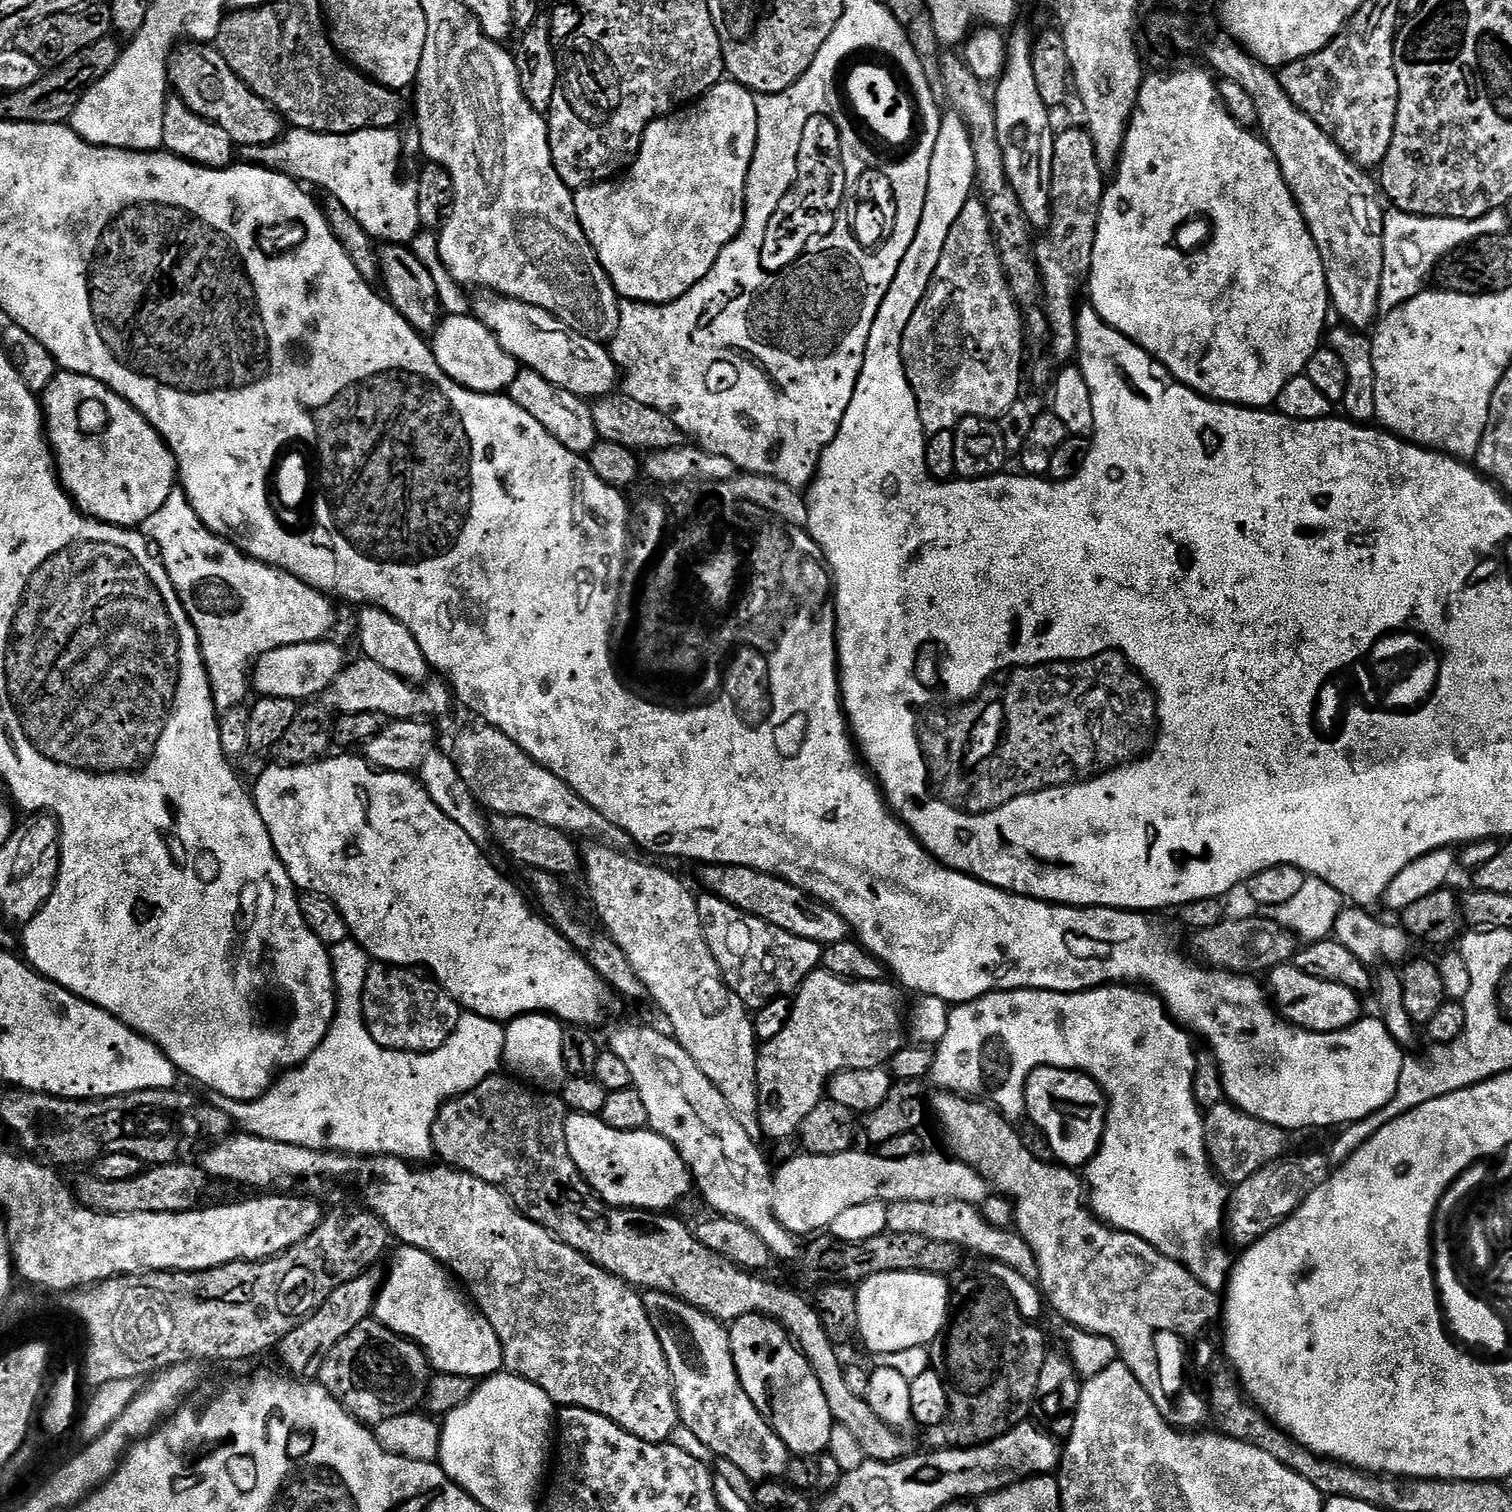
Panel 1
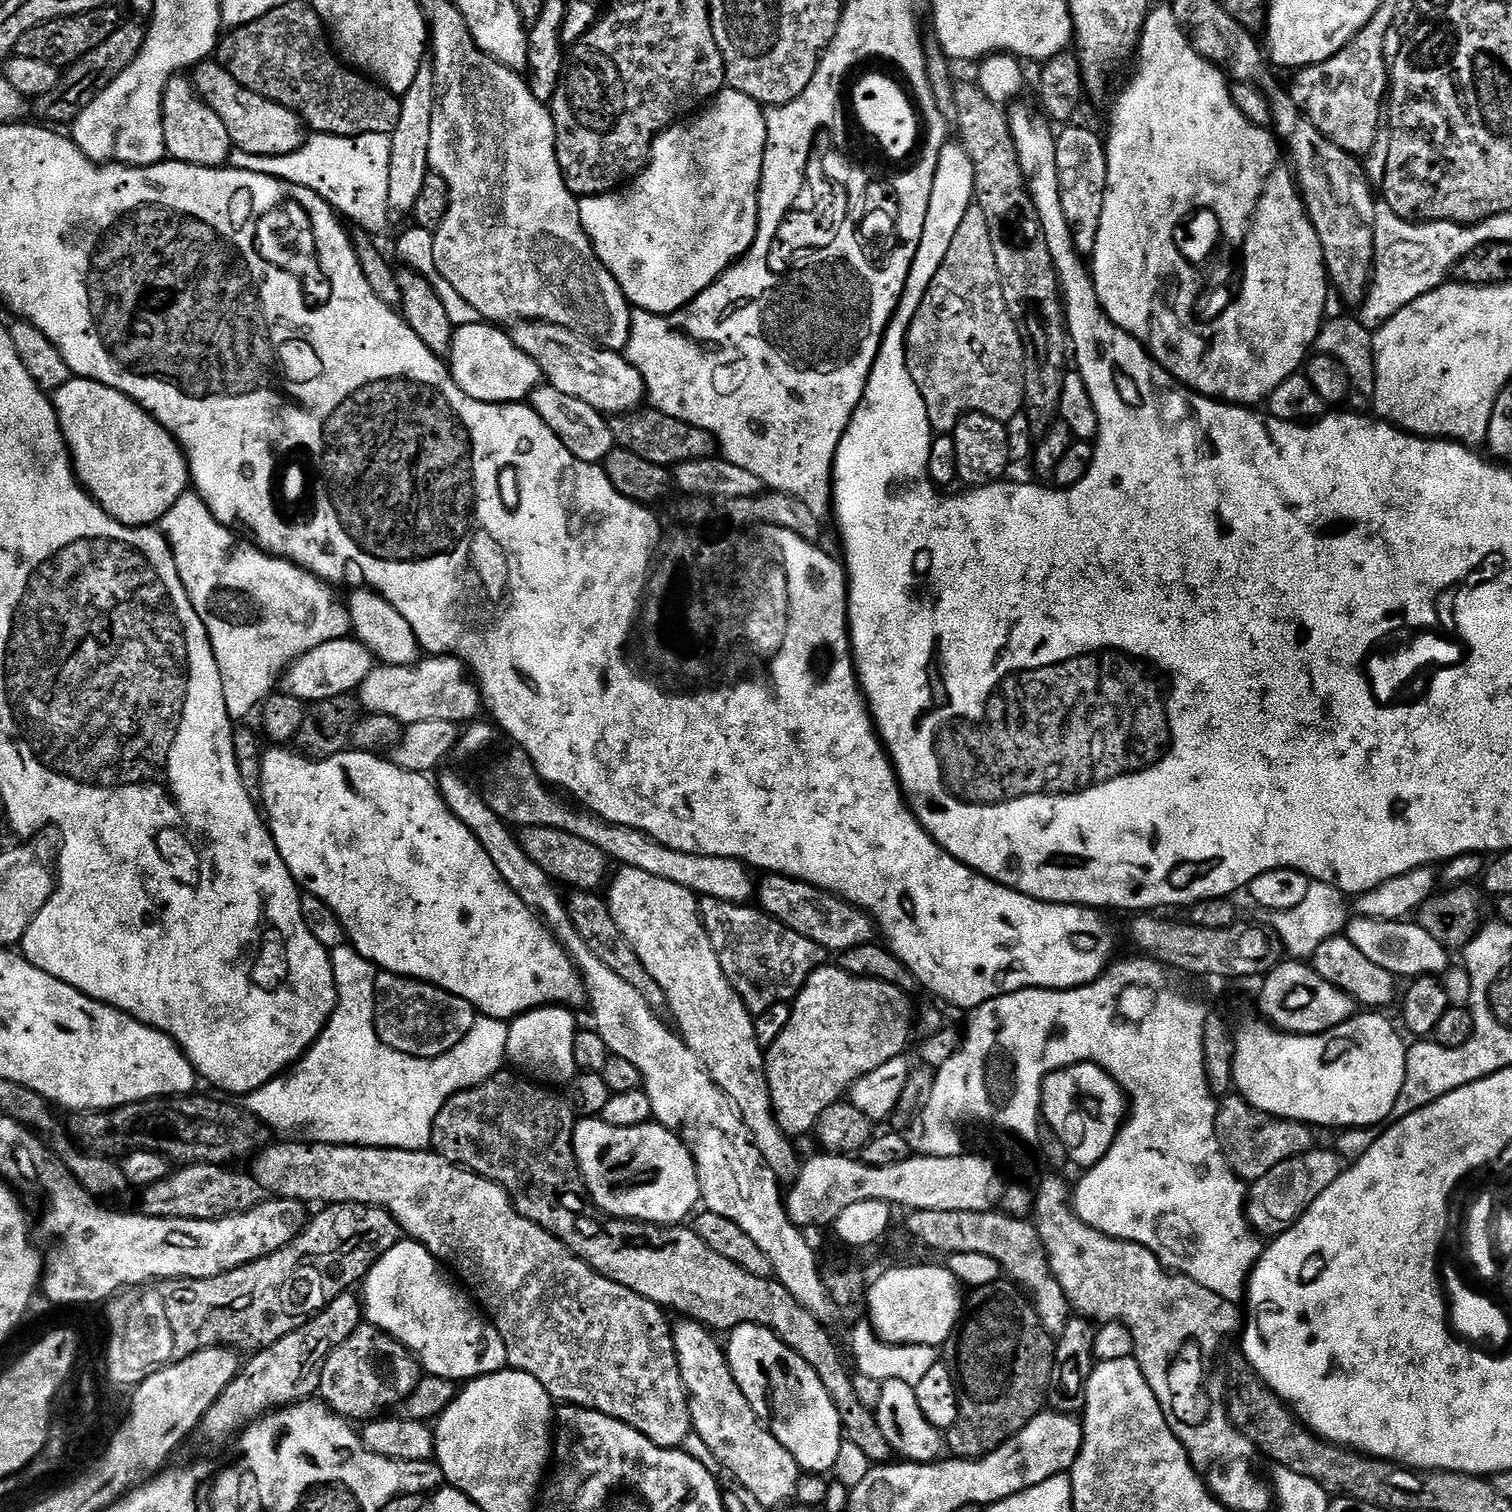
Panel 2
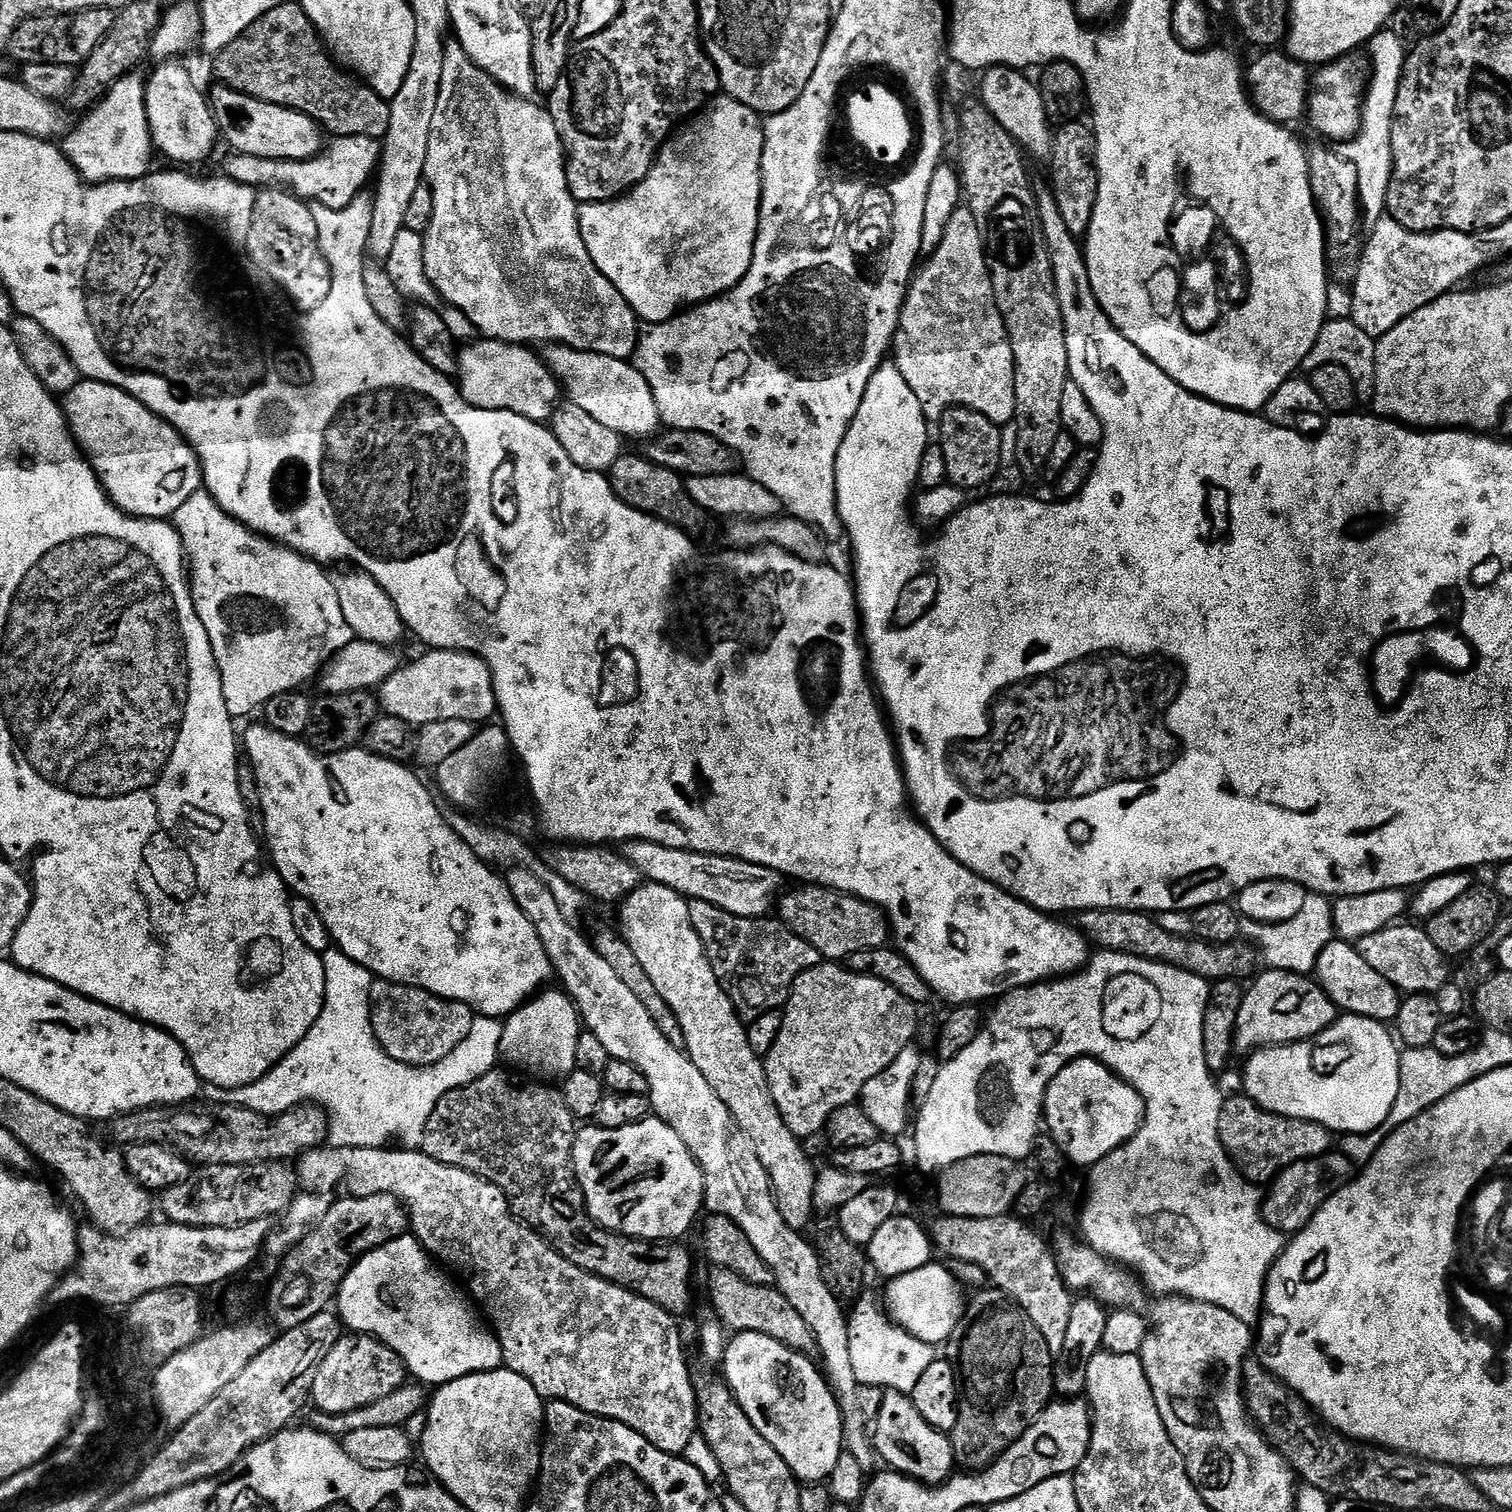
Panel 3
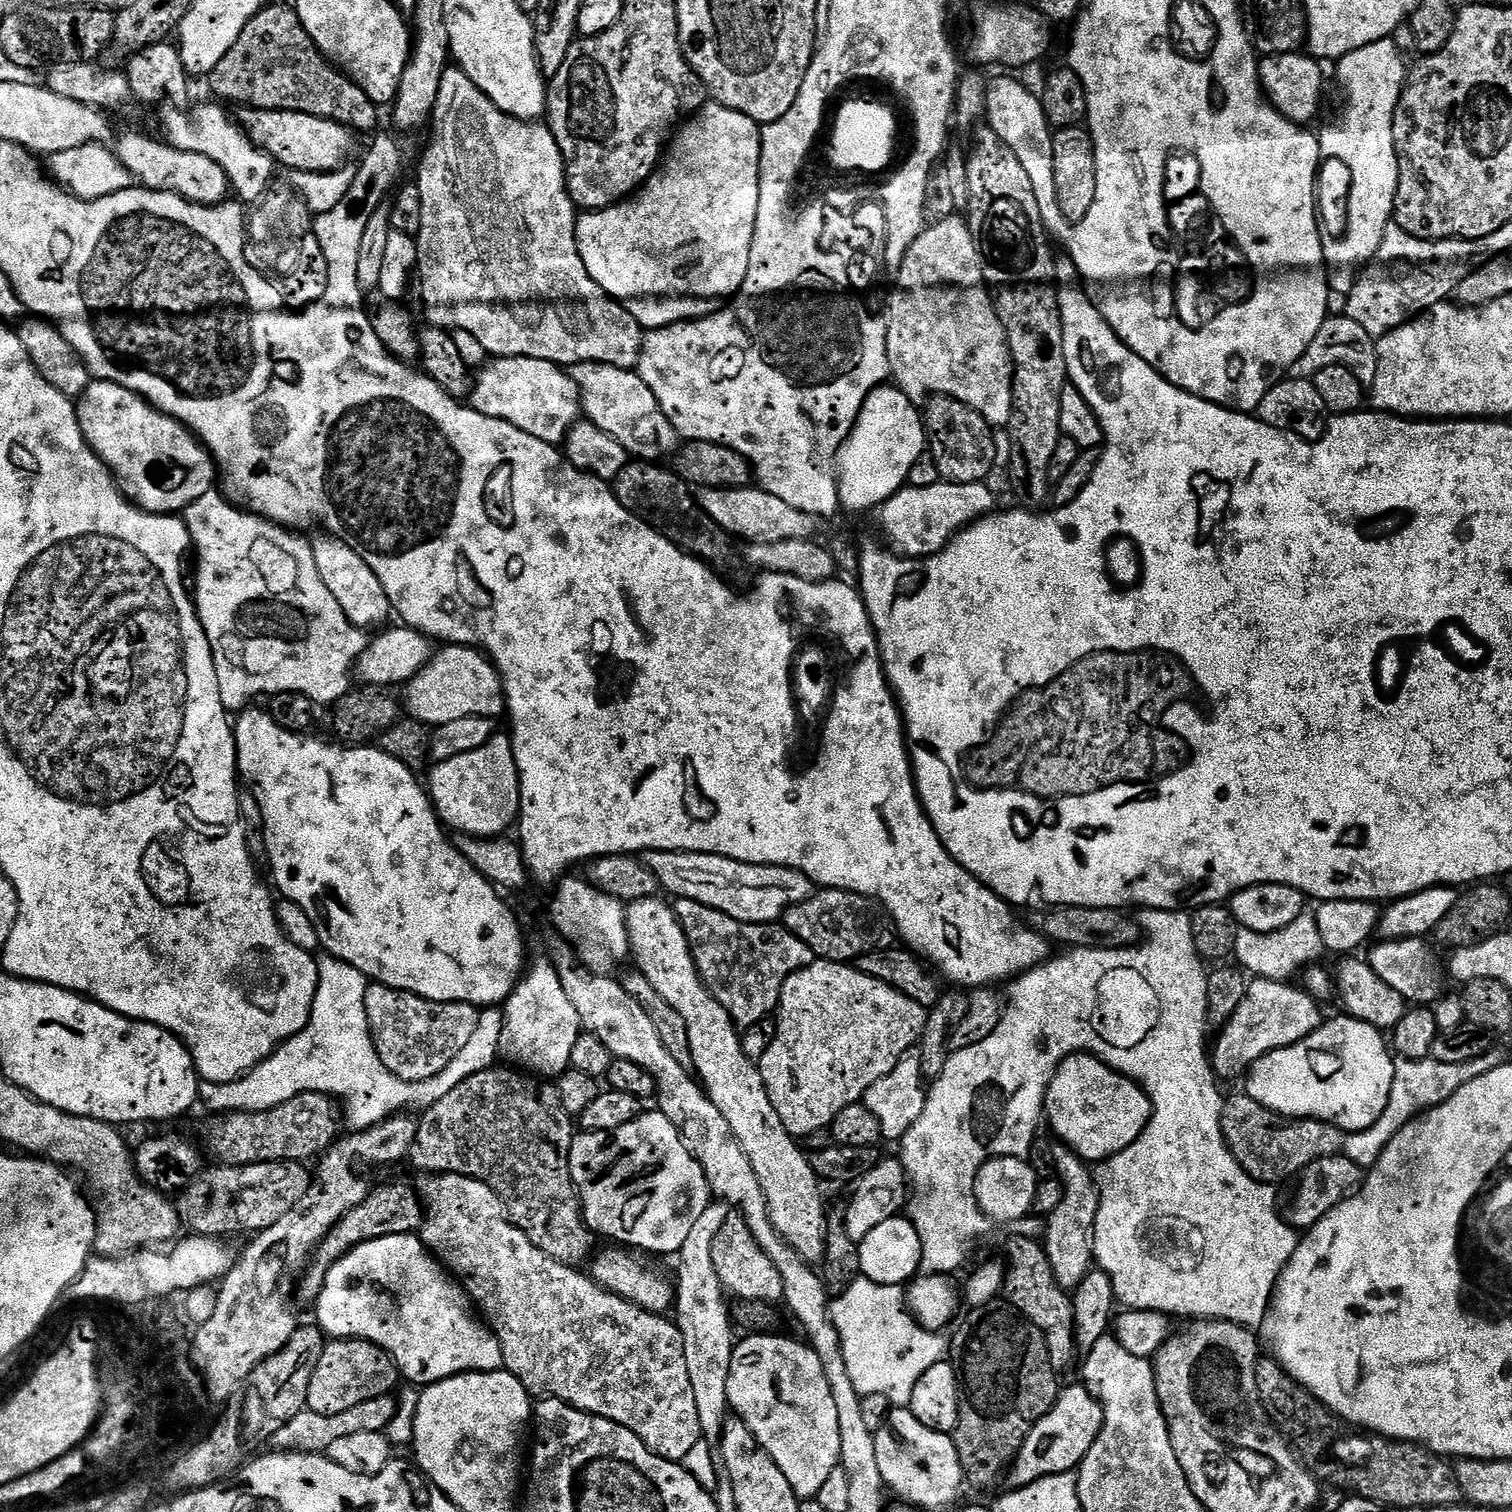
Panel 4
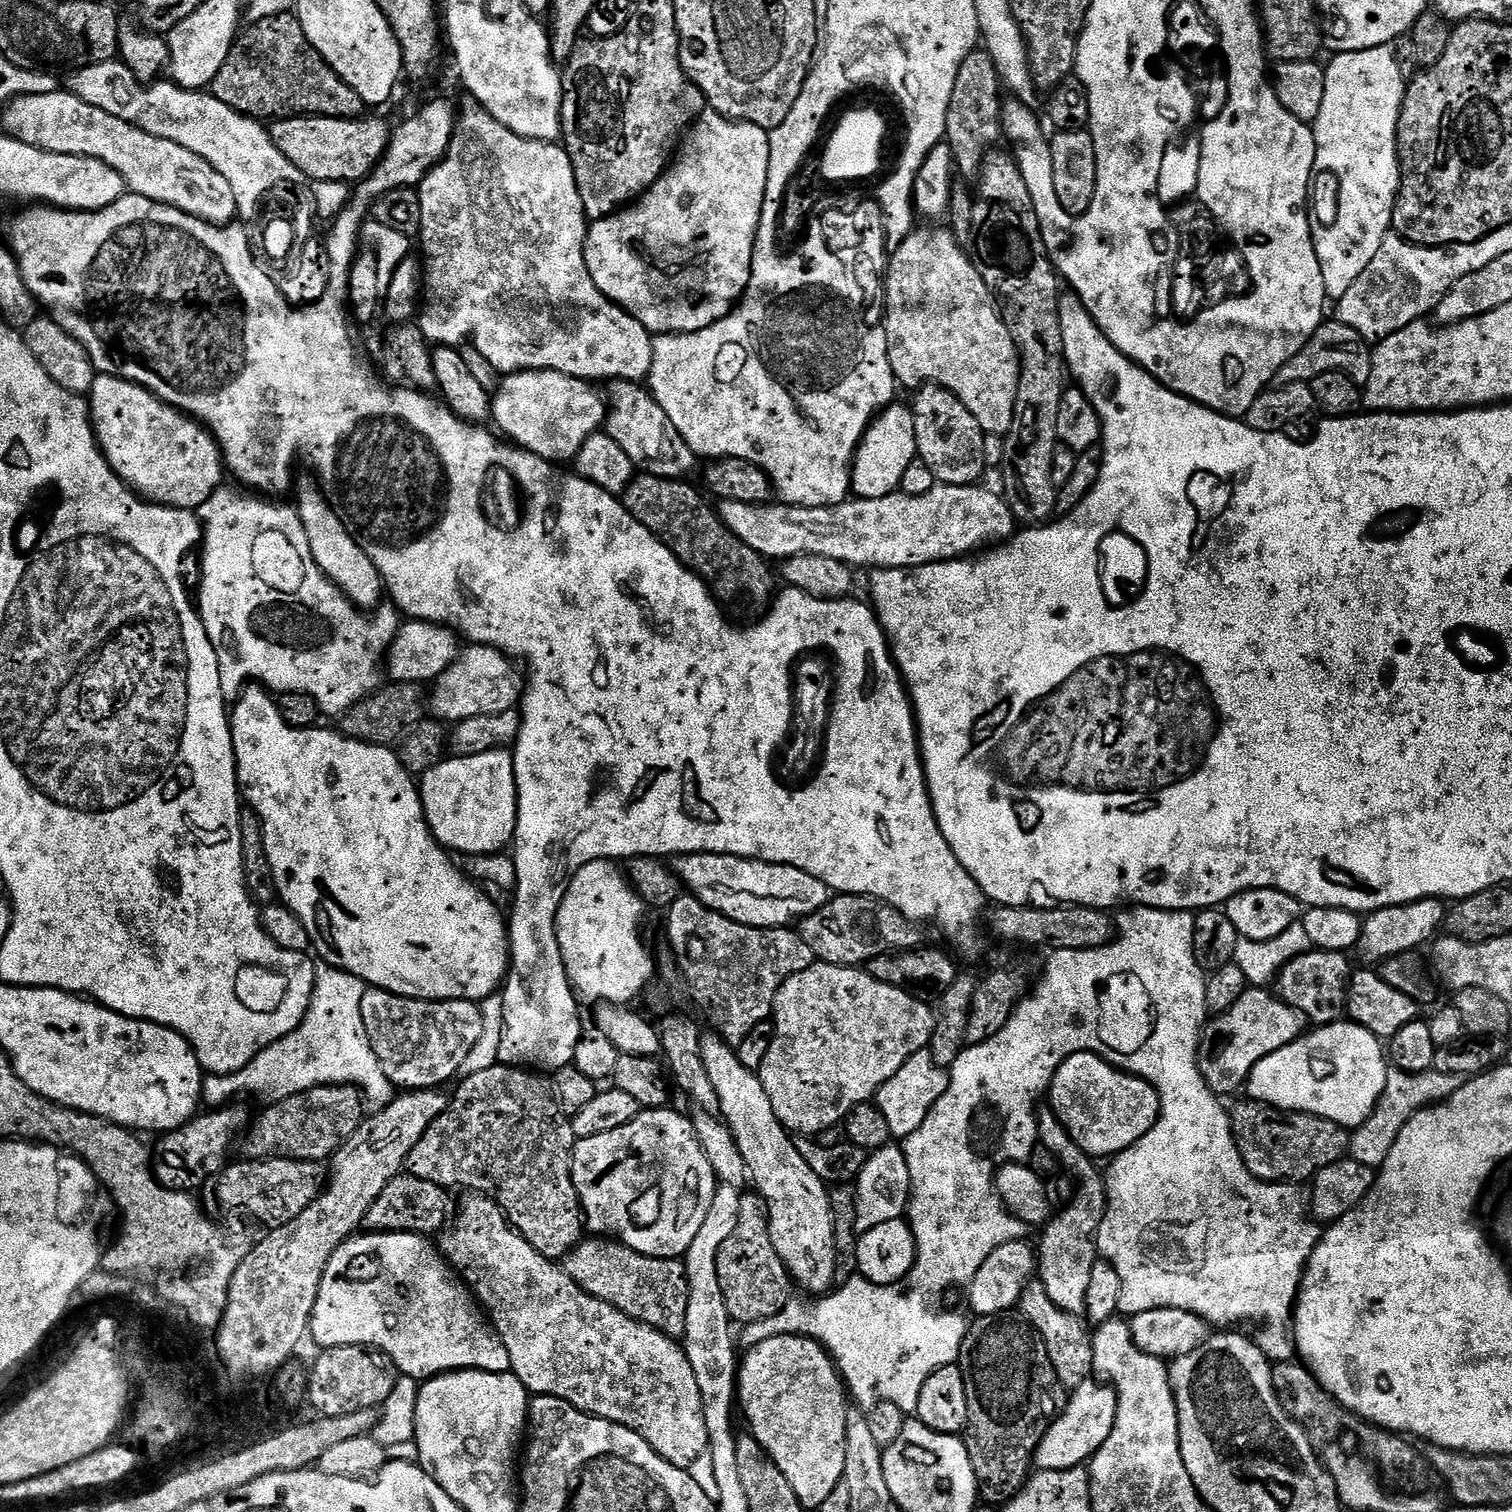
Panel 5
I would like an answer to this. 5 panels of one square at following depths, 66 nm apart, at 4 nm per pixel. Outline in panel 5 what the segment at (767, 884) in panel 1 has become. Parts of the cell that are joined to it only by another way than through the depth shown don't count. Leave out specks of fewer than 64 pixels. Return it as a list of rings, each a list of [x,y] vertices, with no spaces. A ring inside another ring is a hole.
[[[836,894],[822,910],[799,921],[800,937],[810,946],[821,964],[837,964],[843,968],[867,965],[869,960],[887,952],[902,952],[925,943],[919,923],[910,921],[896,908],[872,896]]]

